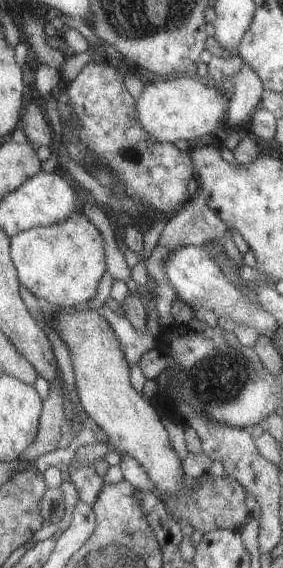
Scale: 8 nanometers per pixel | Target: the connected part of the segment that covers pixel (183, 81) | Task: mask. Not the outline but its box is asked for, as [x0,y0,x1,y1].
[134,76,229,144]

